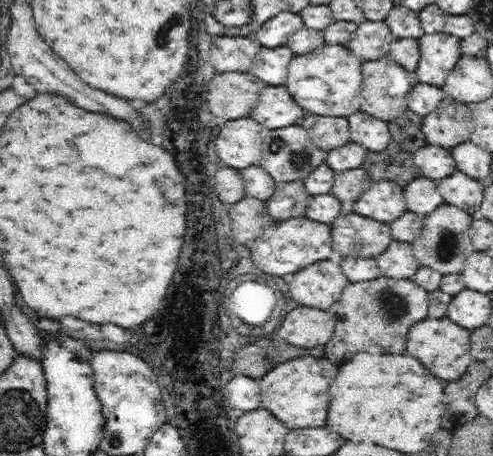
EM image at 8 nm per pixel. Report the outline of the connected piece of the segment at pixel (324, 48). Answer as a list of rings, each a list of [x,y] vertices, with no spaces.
[[[324,44],[310,53],[294,56],[287,67],[286,87],[290,96],[308,114],[348,117],[361,110],[363,61],[348,45]]]

